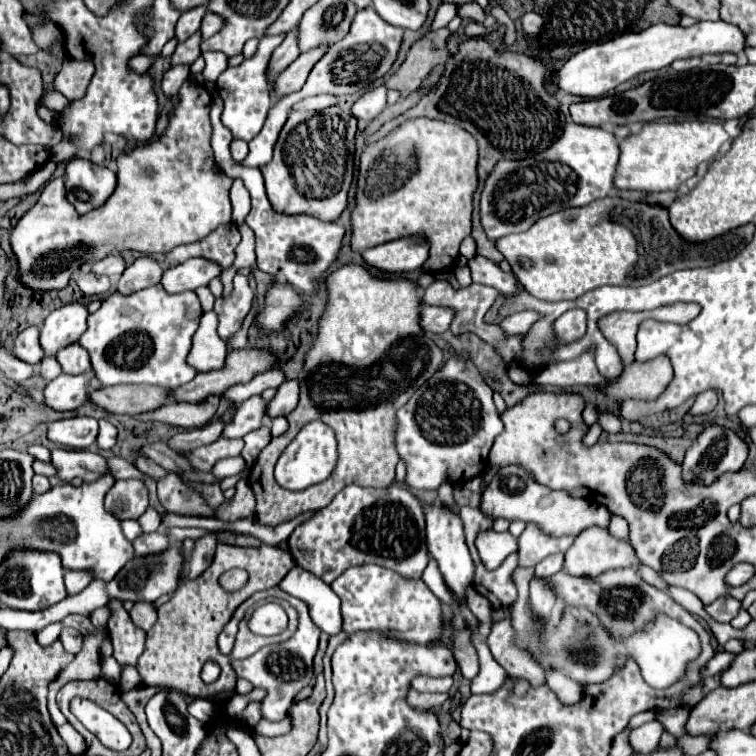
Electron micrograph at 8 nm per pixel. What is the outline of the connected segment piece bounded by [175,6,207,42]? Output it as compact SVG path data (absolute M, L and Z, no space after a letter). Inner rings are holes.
M197 6L197 8L191 8L181 14L181 18L177 22L177 30L175 30L175 36L179 38L179 42L187 40L195 30L199 30L199 24L201 24L205 12L207 12L207 6Z

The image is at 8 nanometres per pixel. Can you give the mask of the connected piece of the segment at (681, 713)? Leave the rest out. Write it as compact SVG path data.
M681 706L681 708L675 708L675 710L661 710L661 712L657 712L657 720L663 724L663 728L667 732L681 738L685 734L683 724L687 722L687 708Z

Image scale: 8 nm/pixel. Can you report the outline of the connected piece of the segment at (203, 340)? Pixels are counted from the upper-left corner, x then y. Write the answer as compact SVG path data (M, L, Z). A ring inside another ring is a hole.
M205 312L201 324L193 336L193 348L187 356L187 364L191 364L197 372L223 368L227 356L227 344L217 334L217 316L215 312Z

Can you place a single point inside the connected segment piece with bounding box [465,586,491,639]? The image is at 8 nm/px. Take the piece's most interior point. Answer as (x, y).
(477, 604)

